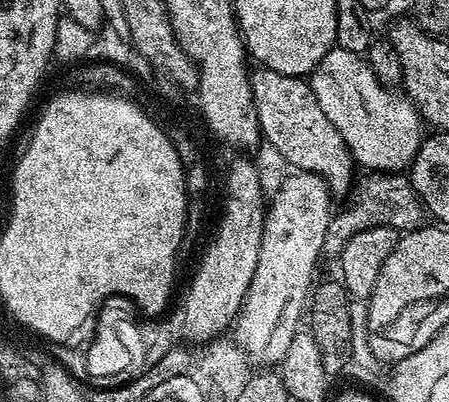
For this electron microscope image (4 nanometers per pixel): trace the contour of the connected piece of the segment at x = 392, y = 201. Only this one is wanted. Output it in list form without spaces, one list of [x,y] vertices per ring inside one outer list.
[[[370,173],[365,176],[362,188],[358,191],[358,204],[354,211],[342,211],[331,218],[326,234],[326,245],[324,248],[327,256],[341,256],[344,245],[356,233],[360,233],[369,227],[389,226],[405,233],[415,231],[427,226],[428,212],[420,205],[420,200],[414,193],[414,186],[410,184],[409,178],[402,173]]]

